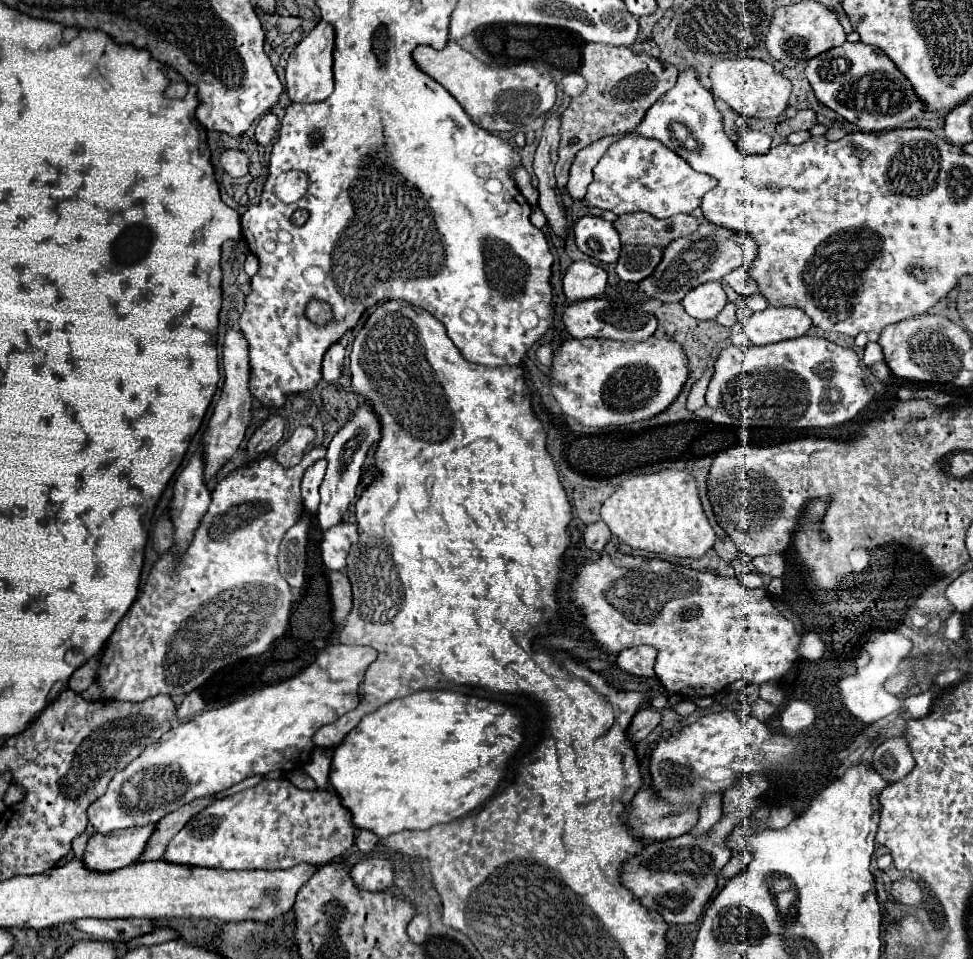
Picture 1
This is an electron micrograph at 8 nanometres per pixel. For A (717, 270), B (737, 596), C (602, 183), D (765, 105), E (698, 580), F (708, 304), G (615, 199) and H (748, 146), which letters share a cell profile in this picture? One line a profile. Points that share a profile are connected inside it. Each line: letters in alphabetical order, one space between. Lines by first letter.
A
B E
C G
D
F
H

